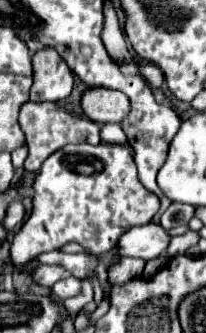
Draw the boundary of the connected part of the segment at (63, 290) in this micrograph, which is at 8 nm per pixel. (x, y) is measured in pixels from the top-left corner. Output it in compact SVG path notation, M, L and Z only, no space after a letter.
M68 278L68 280L62 280L62 282L56 282L52 286L52 292L60 298L60 300L66 300L70 296L78 296L82 290L82 282L78 278Z

